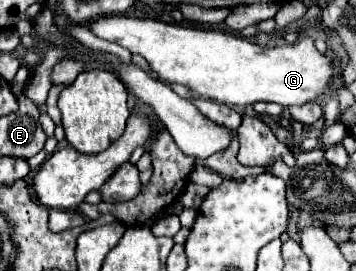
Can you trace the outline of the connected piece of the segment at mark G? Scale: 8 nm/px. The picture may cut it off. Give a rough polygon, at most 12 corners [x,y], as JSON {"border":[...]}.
{"border":[[101,16],[87,28],[169,84],[231,106],[307,104],[331,60],[219,30]]}

